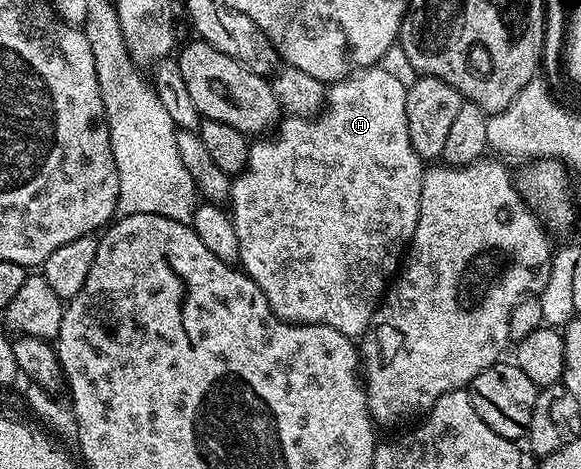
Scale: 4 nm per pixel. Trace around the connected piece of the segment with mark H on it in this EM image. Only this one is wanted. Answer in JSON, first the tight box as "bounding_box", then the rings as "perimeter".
{"bounding_box":[228,65,423,336],"perimeter":[[[381,65],[359,70],[347,78],[334,82],[328,87],[325,95],[325,108],[310,120],[307,118],[286,117],[276,127],[274,136],[261,136],[250,145],[249,167],[242,174],[232,179],[228,201],[231,205],[231,217],[235,224],[235,236],[239,236],[239,266],[249,275],[255,284],[267,296],[273,311],[282,322],[296,322],[311,326],[330,326],[350,336],[364,335],[369,329],[374,314],[379,309],[383,295],[389,289],[399,267],[403,255],[413,241],[415,224],[419,220],[419,200],[423,192],[423,159],[411,148],[411,136],[407,132],[407,87],[399,84],[395,76],[388,74]]]}

